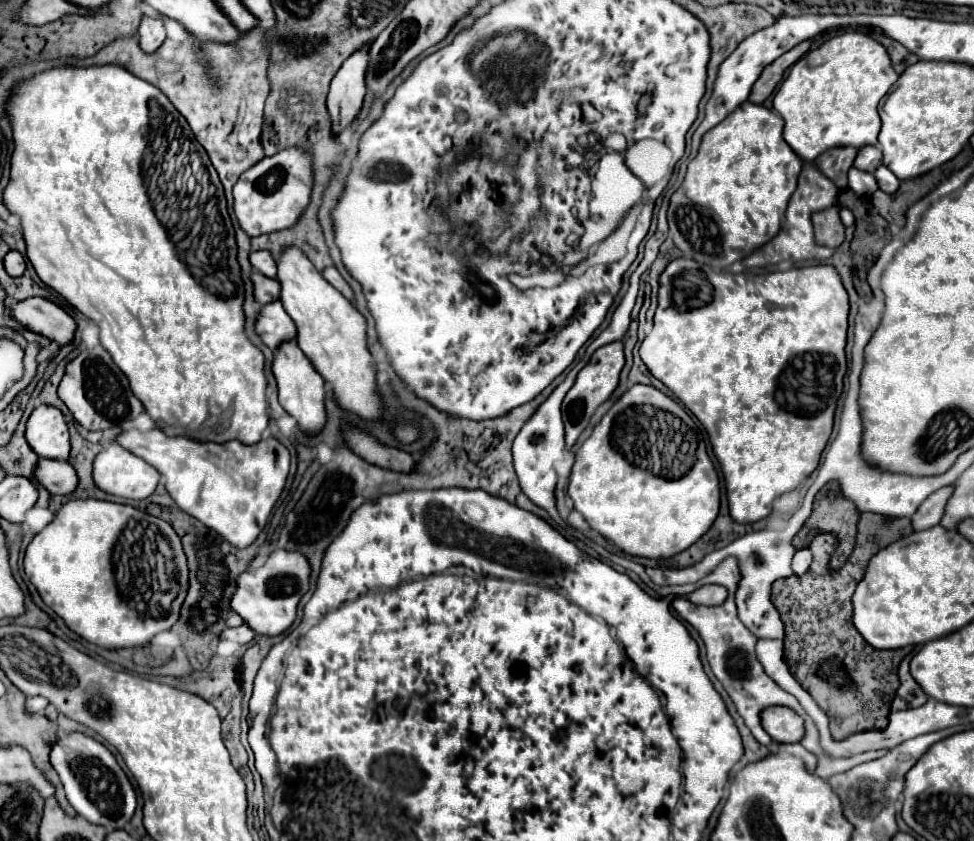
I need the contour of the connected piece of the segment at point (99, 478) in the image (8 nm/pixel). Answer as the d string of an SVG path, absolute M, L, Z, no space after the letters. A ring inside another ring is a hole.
M109 445L105 447L97 457L95 457L95 463L93 463L93 479L95 479L95 485L99 489L103 489L105 493L111 493L111 495L117 495L117 497L127 497L127 499L147 499L157 483L159 483L159 471L149 465L147 461L143 461L141 457L137 457L135 453L119 447L119 445Z

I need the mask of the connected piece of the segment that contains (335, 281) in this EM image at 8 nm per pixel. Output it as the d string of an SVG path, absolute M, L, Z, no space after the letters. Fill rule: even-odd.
M327 267L325 271L323 271L323 277L343 295L343 297L347 297L349 301L353 301L355 299L355 295L353 295L353 289L351 289L351 285L341 277L341 273L335 269L335 267Z

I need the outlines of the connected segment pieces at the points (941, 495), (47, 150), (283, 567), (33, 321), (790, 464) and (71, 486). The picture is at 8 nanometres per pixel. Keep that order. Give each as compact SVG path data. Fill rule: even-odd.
M947 485L943 489L937 489L931 497L927 497L927 501L923 501L923 505L919 505L917 513L911 519L915 531L929 529L929 527L933 527L941 521L941 517L945 513L945 505L947 505L951 493L953 493L953 485Z
M119 65L59 67L59 69L39 73L33 79L19 83L19 87L13 91L9 99L7 109L13 125L15 151L11 157L11 181L5 189L5 205L9 207L11 213L17 213L21 217L23 235L27 243L27 257L33 263L39 279L47 287L55 289L61 297L65 297L83 315L87 315L97 323L101 331L101 345L109 351L115 365L127 375L131 391L143 403L145 411L151 415L151 419L157 423L159 429L183 429L185 437L193 437L199 441L225 443L229 439L237 439L245 445L259 443L263 437L263 431L269 425L269 413L267 413L269 403L265 393L267 379L263 369L265 355L245 335L245 313L243 313L245 285L243 285L241 267L237 261L235 229L225 209L223 187L217 183L217 175L211 169L211 161L205 149L193 137L185 117L167 101L167 97L163 97L163 93L157 87L131 75ZM215 289L237 289L237 293L233 297L219 297Z
M277 549L269 555L267 563L255 571L245 571L239 575L239 587L231 599L231 609L239 613L245 623L255 629L257 635L281 635L289 629L297 615L297 605L303 593L309 591L311 565L303 553L291 553L285 549Z
M41 297L25 299L21 303L11 305L9 309L11 315L27 329L41 333L59 345L67 345L75 337L75 329L77 329L75 319L47 299Z
M679 257L671 261L665 271L659 277L659 305L653 317L653 329L643 339L639 355L651 375L659 379L667 389L673 391L673 395L705 425L713 453L719 459L725 487L727 487L727 501L731 517L737 523L755 523L759 519L765 519L771 509L773 501L787 493L797 489L819 465L821 453L831 437L833 431L833 417L837 409L837 399L843 391L843 377L847 373L847 357L845 357L845 345L847 345L847 317L849 317L849 295L843 287L841 275L833 265L813 265L813 267L801 267L801 269L787 269L777 271L769 275L749 275L749 273L713 273L709 269L709 279L701 271L699 263L695 263L691 257Z
M39 459L35 475L51 495L71 495L77 485L77 473L65 461Z

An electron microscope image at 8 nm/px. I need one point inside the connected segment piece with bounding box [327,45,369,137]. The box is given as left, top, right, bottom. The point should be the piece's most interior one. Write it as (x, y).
(344, 101)

